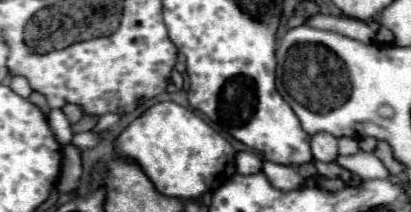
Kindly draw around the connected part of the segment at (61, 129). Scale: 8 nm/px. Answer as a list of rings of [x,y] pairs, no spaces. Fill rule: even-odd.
[[[52,110],[52,112],[48,114],[48,122],[50,122],[52,132],[56,134],[58,142],[60,142],[62,146],[70,144],[74,132],[72,132],[72,128],[70,128],[70,120],[66,118],[66,114],[64,114],[62,110]]]

